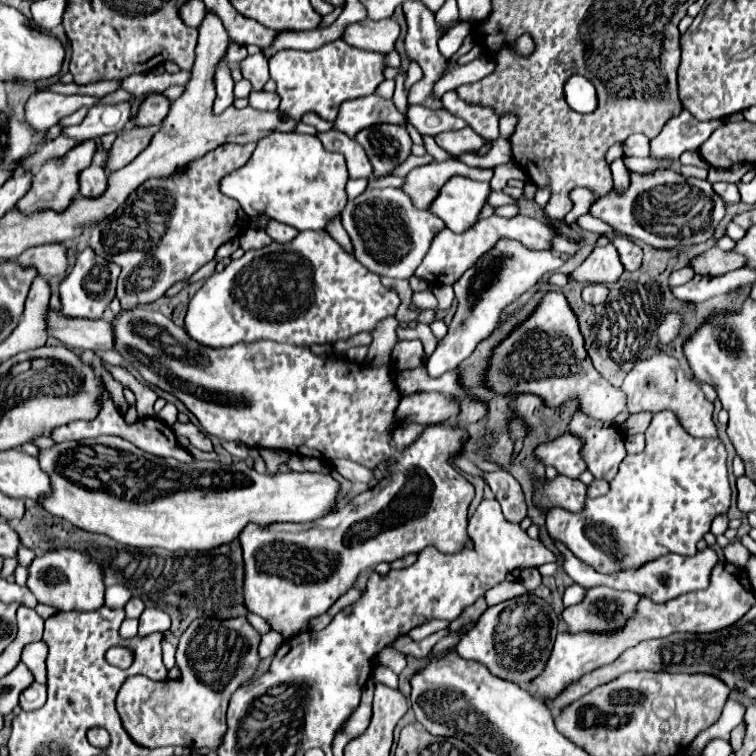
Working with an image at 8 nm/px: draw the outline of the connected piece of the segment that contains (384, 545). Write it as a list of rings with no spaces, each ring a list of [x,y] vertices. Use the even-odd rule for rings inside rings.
[[[454,421],[426,427],[416,443],[390,463],[390,477],[386,483],[378,483],[374,489],[356,495],[332,515],[310,523],[274,523],[272,527],[246,525],[238,537],[244,551],[244,607],[260,615],[270,629],[280,633],[286,641],[308,631],[308,621],[328,611],[334,601],[352,587],[360,571],[372,569],[378,563],[392,563],[410,553],[420,553],[430,545],[440,553],[456,553],[464,547],[472,547],[466,533],[466,513],[474,497],[474,487],[452,465],[452,455],[464,445],[468,433],[452,427],[452,423]]]

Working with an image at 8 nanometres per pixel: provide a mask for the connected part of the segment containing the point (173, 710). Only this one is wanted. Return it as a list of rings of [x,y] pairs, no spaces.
[[[244,617],[194,619],[178,643],[176,665],[182,671],[178,681],[156,683],[138,675],[122,685],[116,709],[130,739],[148,749],[164,745],[216,749],[226,731],[226,707],[232,693],[254,675],[260,663],[258,643],[260,633]]]

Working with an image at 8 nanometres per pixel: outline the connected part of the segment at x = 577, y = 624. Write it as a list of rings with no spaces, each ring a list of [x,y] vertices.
[[[610,587],[588,589],[584,603],[568,607],[562,619],[568,631],[616,631],[628,623],[640,595]]]

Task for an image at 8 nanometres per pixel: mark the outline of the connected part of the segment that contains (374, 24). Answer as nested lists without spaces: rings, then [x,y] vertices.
[[[364,19],[360,23],[346,27],[344,33],[344,41],[352,43],[358,49],[376,53],[394,51],[398,37],[400,37],[400,25],[394,19],[382,19],[382,21]]]

